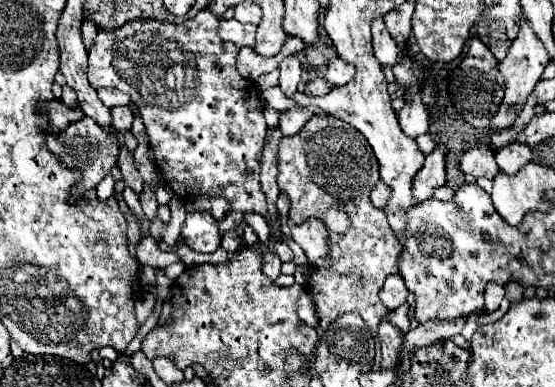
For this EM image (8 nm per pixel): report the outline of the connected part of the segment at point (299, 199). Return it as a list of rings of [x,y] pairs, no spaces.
[[[313,114],[301,132],[283,138],[279,146],[277,182],[279,190],[289,196],[291,210],[309,210],[309,214],[319,214],[321,222],[329,230],[327,246],[331,266],[313,270],[305,284],[305,290],[313,296],[319,326],[325,330],[331,320],[355,310],[375,338],[372,371],[380,370],[377,326],[387,314],[387,308],[379,302],[379,290],[385,276],[399,272],[397,258],[403,248],[387,224],[383,210],[375,208],[369,200],[369,192],[379,182],[379,164],[369,142],[347,122],[333,116]]]

